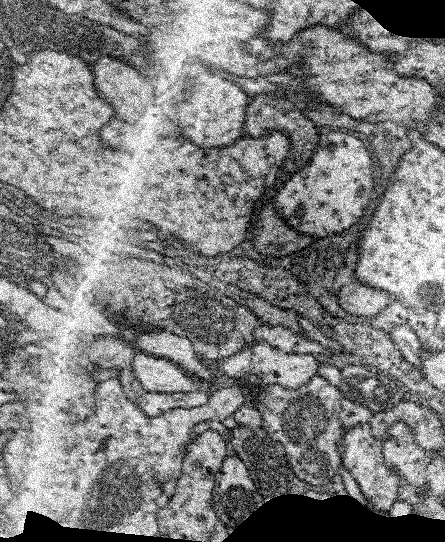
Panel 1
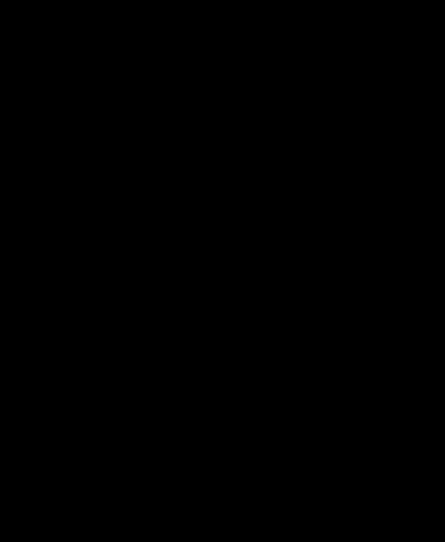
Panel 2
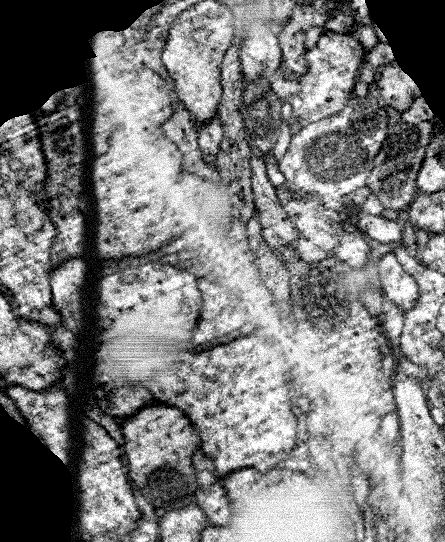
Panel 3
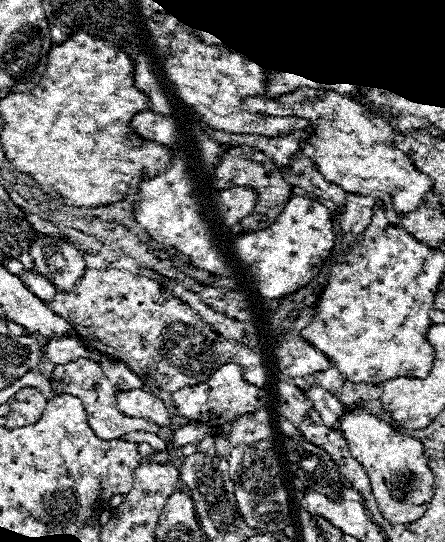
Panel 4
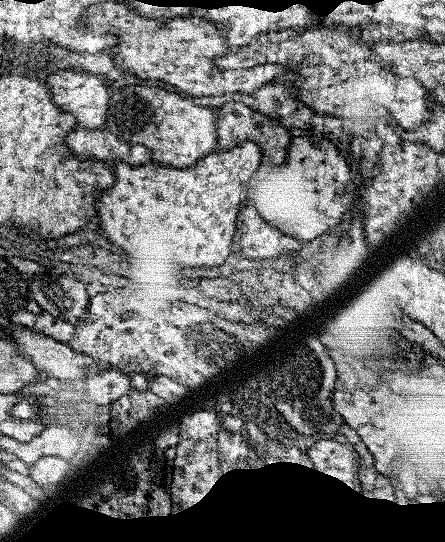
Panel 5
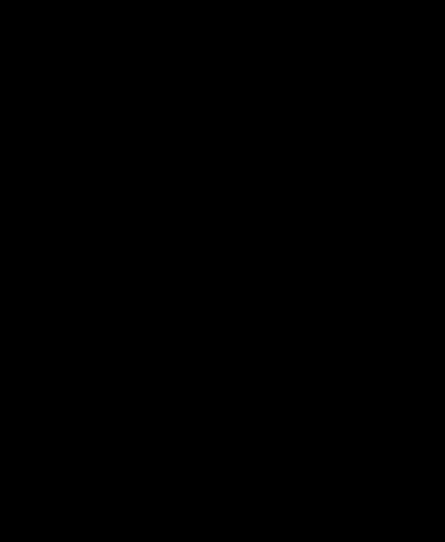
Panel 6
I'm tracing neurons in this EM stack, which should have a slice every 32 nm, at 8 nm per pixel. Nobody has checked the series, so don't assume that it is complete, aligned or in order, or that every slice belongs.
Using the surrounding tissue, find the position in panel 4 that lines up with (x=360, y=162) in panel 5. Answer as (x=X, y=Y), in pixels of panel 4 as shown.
(x=344, y=232)

